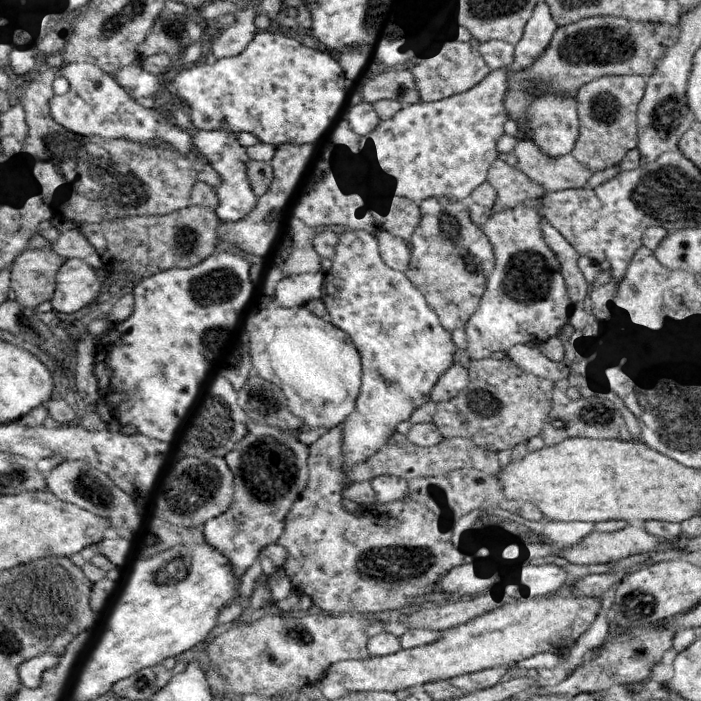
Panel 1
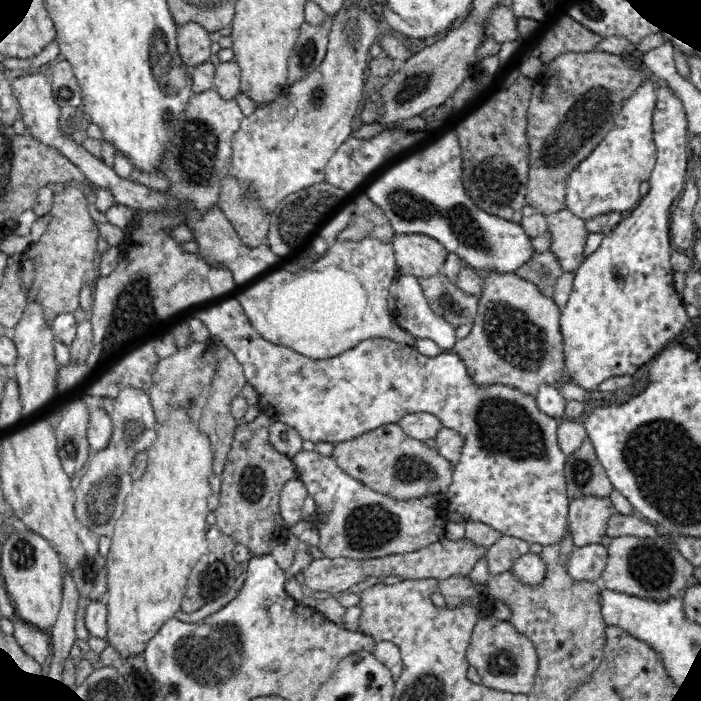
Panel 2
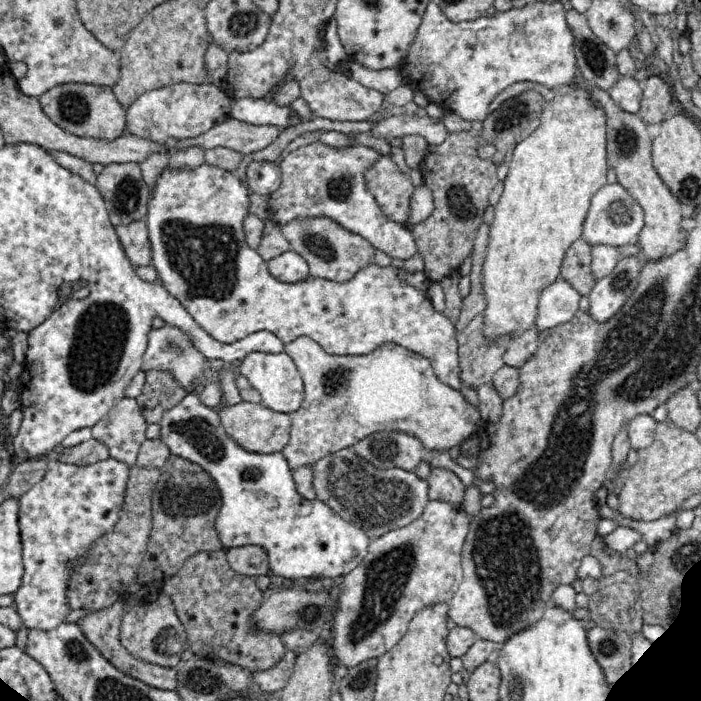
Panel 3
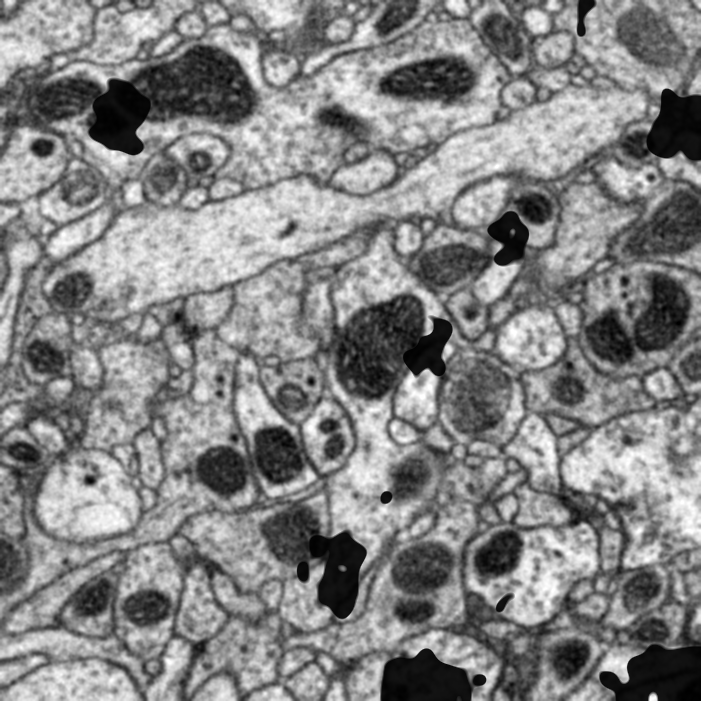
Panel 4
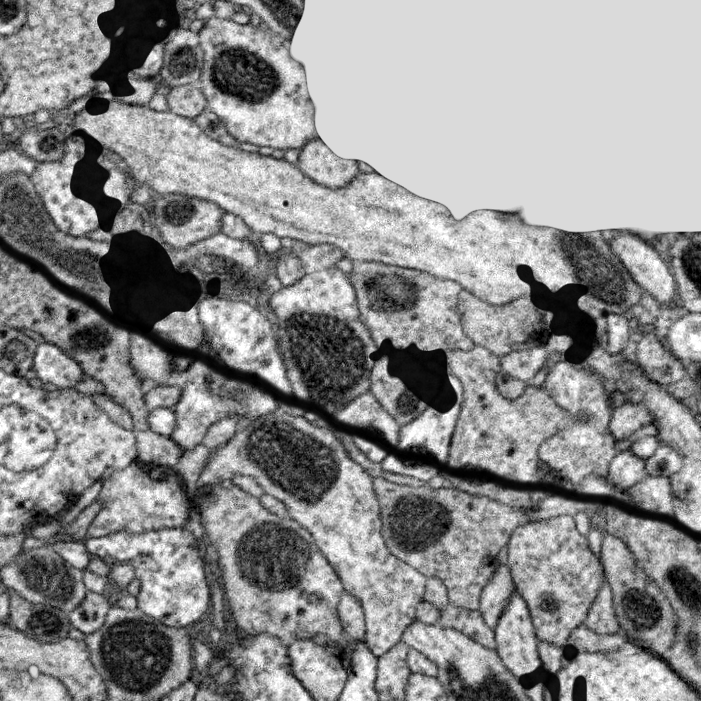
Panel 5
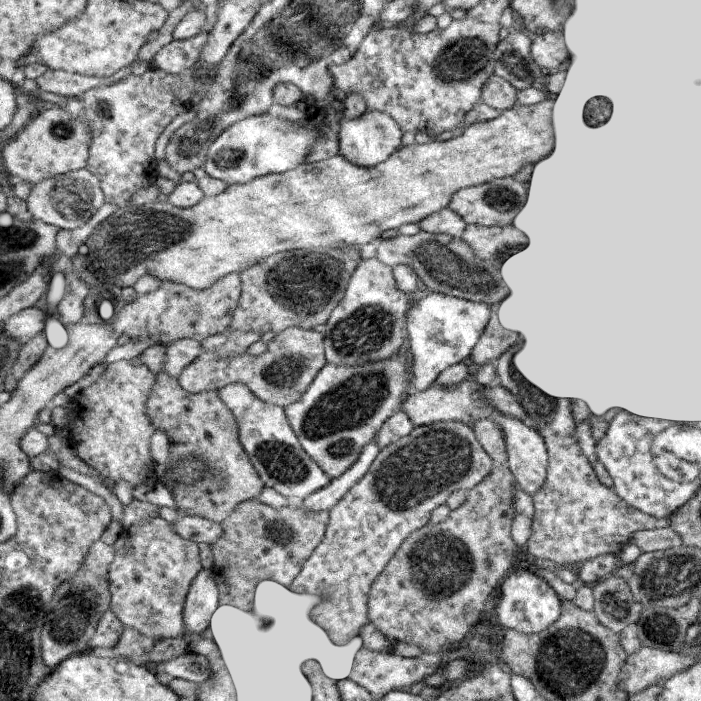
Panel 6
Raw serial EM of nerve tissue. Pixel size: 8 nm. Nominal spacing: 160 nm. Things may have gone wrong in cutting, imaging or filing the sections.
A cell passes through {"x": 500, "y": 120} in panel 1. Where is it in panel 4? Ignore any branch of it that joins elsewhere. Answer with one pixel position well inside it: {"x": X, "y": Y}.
{"x": 315, "y": 321}

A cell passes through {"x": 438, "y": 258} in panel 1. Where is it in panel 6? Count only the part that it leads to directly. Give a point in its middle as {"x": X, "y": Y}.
{"x": 281, "y": 376}

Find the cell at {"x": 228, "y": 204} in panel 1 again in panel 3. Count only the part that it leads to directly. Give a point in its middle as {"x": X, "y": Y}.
{"x": 260, "y": 505}

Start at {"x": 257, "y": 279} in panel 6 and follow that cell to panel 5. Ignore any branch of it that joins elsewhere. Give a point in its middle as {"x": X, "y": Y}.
{"x": 405, "y": 309}

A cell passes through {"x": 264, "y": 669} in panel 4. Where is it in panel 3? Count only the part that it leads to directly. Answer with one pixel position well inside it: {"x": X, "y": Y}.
{"x": 167, "y": 46}

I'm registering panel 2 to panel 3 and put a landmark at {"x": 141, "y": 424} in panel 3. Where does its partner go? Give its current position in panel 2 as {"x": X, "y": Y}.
{"x": 544, "y": 247}

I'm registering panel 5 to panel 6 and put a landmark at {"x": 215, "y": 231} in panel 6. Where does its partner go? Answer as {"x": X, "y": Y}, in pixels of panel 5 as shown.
{"x": 482, "y": 237}

